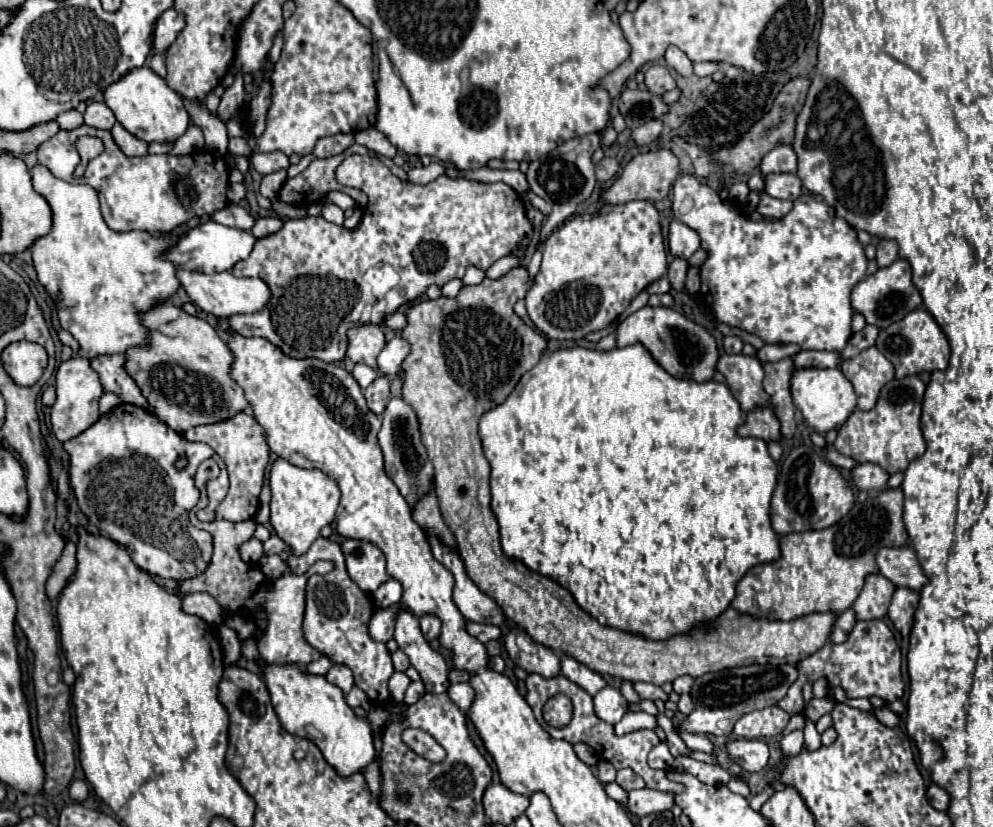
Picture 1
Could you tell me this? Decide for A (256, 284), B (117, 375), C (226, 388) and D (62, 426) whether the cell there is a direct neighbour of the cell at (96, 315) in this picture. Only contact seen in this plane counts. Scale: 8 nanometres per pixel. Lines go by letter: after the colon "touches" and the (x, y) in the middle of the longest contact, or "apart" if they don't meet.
A: touches (177, 277)
B: touches (105, 353)
C: touches (143, 325)
D: touches (83, 357)

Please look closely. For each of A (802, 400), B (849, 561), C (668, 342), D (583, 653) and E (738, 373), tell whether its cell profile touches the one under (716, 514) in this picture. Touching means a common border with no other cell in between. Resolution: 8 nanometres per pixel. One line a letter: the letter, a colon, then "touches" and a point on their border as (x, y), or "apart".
A: apart
B: touches (756, 565)
C: touches (661, 365)
D: touches (537, 571)
E: touches (734, 398)

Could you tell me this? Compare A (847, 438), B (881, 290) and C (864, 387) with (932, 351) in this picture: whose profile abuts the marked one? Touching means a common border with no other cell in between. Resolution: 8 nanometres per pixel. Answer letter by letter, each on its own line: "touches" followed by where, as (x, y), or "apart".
A: touches (905, 376)
B: touches (901, 318)
C: touches (886, 358)

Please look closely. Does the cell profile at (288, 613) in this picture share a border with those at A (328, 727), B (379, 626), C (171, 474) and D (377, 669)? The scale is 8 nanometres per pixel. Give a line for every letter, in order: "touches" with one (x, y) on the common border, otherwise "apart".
A: touches (282, 663)
B: apart
C: touches (210, 559)
D: touches (304, 609)

